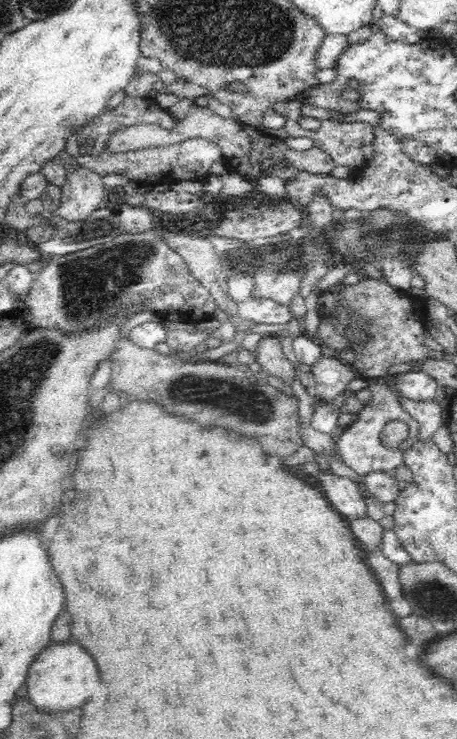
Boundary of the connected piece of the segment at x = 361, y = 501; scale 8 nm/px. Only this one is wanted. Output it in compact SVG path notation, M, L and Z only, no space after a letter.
M322 471L313 480L324 490L332 506L340 511L349 523L368 518L368 504L358 485L350 478Z

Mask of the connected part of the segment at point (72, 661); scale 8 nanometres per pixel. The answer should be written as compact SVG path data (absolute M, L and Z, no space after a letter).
M50 642L33 659L26 675L27 699L40 712L53 713L82 706L98 684L98 670L92 656L78 644Z

